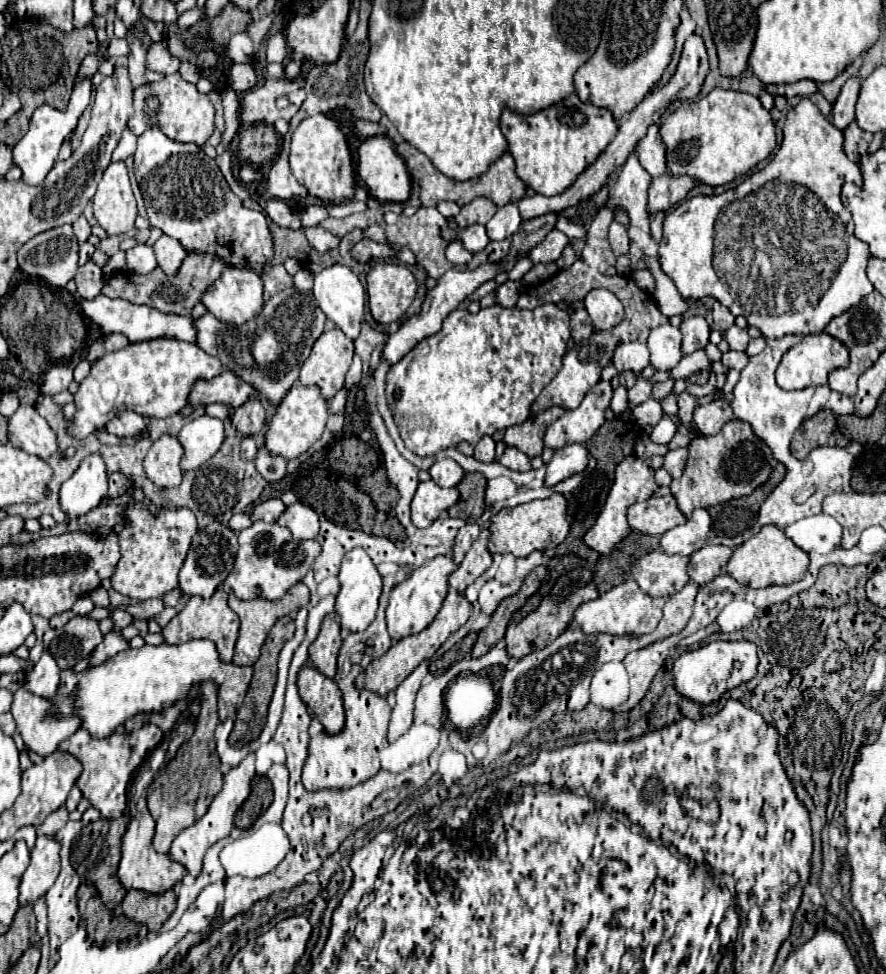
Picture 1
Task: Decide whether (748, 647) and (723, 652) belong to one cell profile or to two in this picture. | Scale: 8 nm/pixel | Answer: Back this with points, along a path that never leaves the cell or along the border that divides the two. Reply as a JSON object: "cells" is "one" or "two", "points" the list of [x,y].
{"cells":"one","points":[[735,647]]}

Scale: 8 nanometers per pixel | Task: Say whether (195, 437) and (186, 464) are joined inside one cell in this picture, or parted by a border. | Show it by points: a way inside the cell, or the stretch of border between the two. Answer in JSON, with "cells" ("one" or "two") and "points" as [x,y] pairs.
{"cells":"one","points":[[198,451]]}

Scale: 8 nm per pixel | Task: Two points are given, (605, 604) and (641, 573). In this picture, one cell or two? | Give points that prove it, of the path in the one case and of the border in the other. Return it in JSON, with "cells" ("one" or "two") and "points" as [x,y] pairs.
{"cells":"two","points":[[630,579],[635,580],[635,582],[637,582],[639,588],[643,592],[646,592],[647,594],[650,594],[653,597]]}

